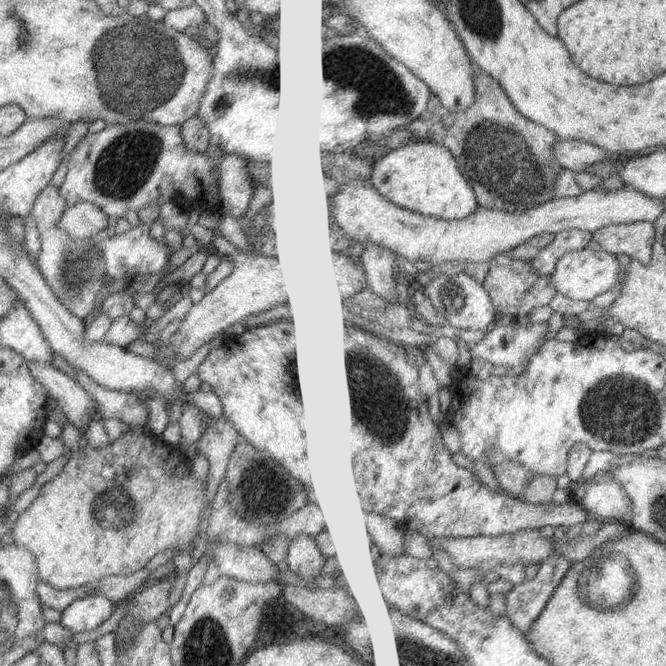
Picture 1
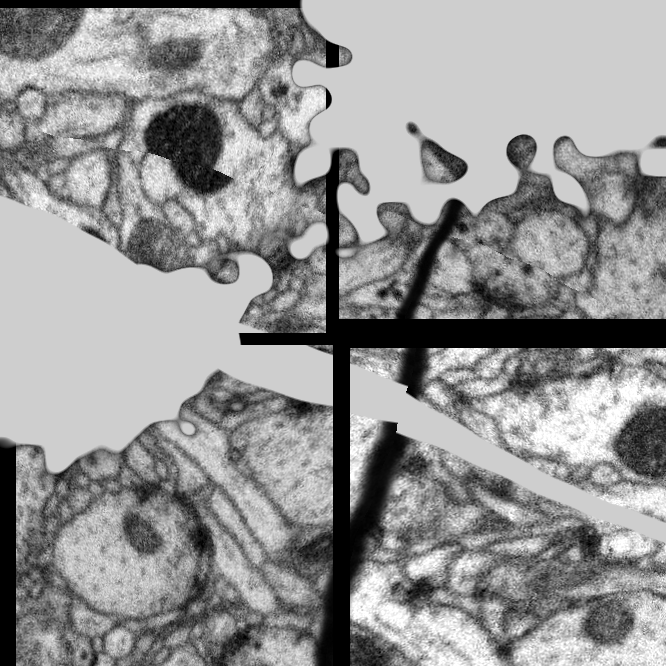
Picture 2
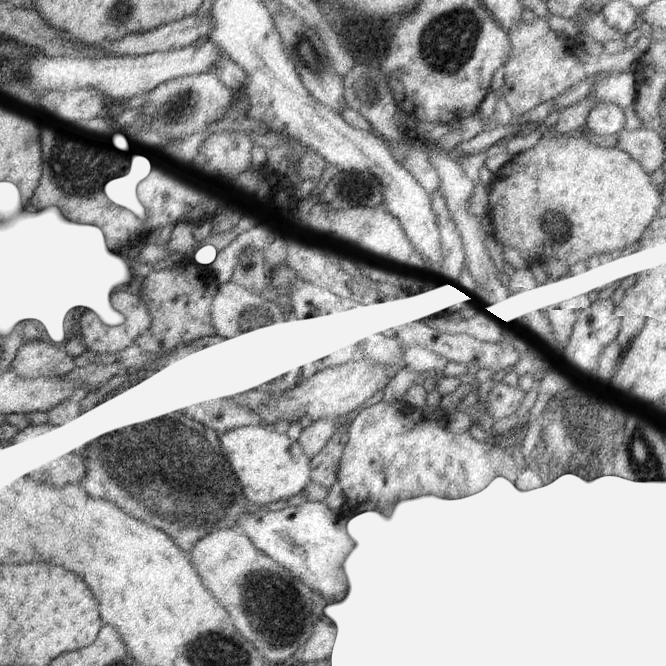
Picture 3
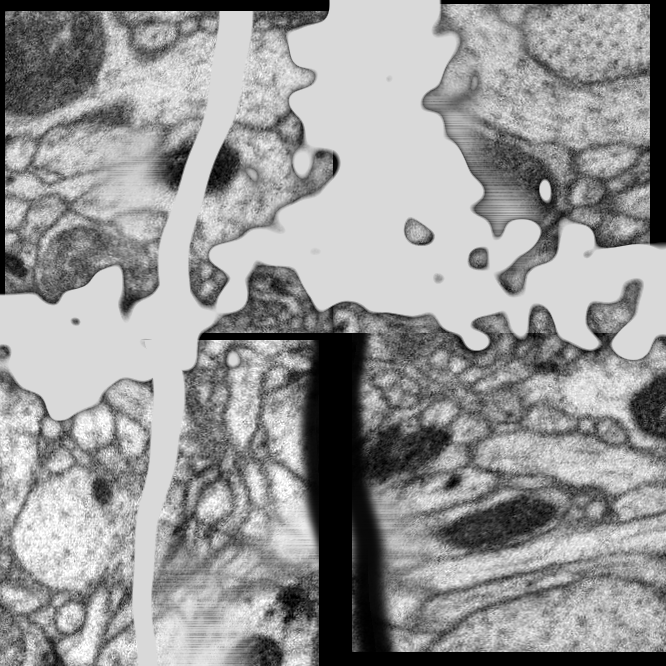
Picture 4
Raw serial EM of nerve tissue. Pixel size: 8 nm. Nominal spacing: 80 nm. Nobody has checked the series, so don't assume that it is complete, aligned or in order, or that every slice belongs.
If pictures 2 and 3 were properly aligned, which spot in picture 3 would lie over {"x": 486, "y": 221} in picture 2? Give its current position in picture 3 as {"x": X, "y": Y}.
{"x": 155, "y": 340}

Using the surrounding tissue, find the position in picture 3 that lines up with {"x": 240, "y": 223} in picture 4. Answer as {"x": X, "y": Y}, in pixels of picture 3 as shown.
{"x": 467, "y": 489}

